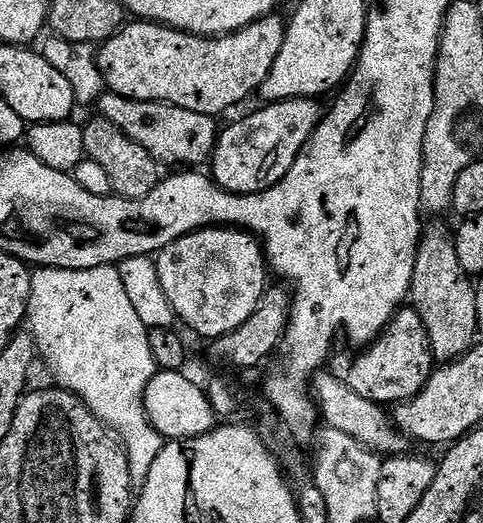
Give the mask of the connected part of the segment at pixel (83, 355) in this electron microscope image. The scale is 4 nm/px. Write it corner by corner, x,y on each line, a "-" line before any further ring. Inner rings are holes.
108,264
87,270
38,267
31,278
31,298
27,328
38,353
45,355
45,364
60,387
76,394
82,402
105,423
106,428
116,432
125,453
127,470
131,470
134,489
140,490
155,466
155,458
165,448
165,437
151,426
145,409
145,391
157,371
157,363
151,354
149,329
138,317
138,311
130,301
117,266

